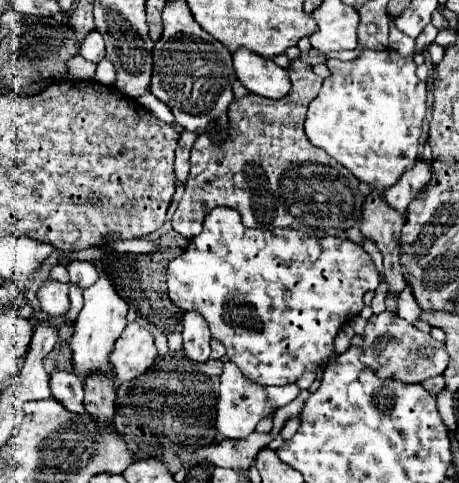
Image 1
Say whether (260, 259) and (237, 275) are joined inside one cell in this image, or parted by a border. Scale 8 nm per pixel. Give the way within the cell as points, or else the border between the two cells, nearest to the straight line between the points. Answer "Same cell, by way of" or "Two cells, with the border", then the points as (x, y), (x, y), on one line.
Same cell, by way of (248, 268)

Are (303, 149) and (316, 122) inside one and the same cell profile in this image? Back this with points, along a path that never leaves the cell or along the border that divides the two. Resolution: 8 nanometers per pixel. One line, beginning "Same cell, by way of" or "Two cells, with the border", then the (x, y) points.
Two cells, with the border (323, 80), (320, 94), (309, 104), (305, 120), (305, 132), (308, 139), (316, 147), (326, 151), (340, 165), (346, 167), (352, 175)

